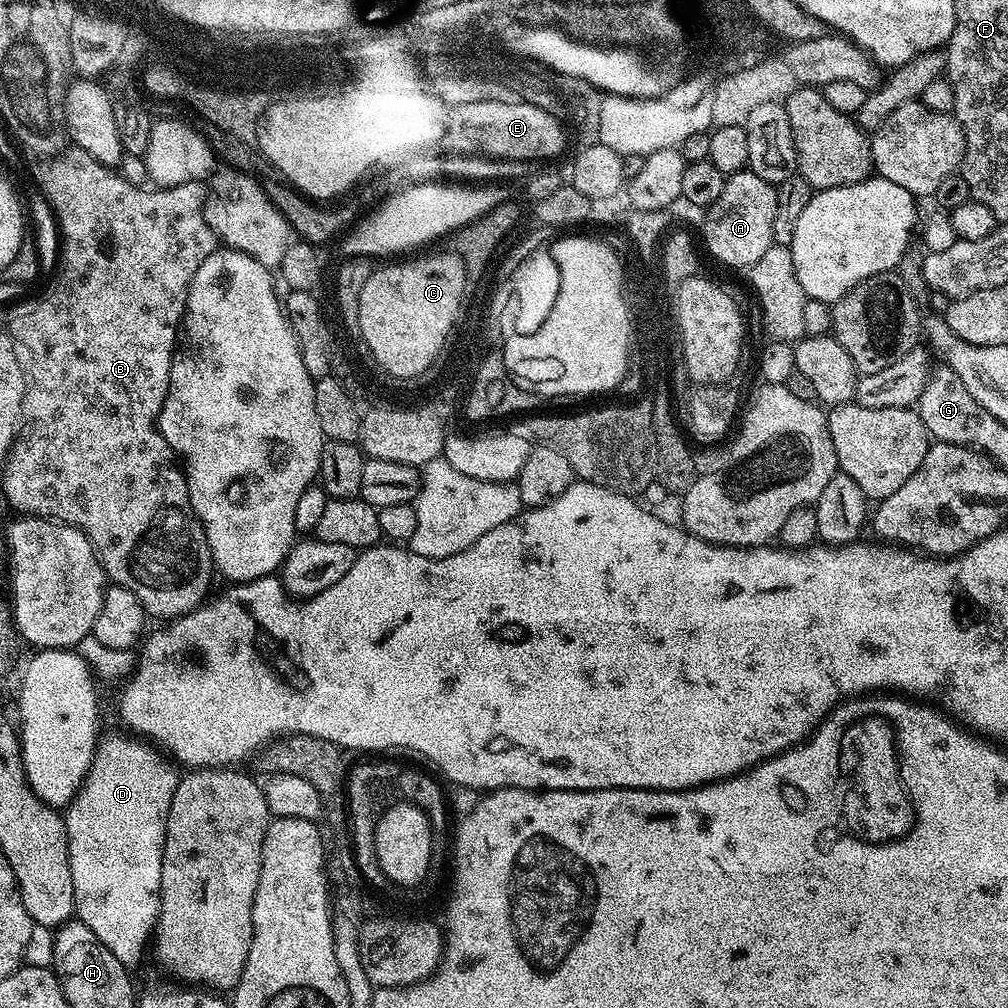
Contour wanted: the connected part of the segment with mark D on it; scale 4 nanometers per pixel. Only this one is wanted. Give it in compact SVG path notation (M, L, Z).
M106 736L97 743L84 783L67 805L63 817L78 919L93 931L94 938L110 950L118 962L133 966L144 956L144 942L147 938L149 941L160 911L166 818L170 814L178 772L151 743L140 738L127 740L124 736Z

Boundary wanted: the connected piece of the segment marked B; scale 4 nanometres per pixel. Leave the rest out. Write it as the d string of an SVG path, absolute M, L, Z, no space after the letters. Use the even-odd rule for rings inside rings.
M72 146L67 150L51 157L44 158L39 161L40 165L36 168L36 184L35 186L45 199L48 200L49 206L52 208L52 214L55 216L55 220L59 227L59 239L62 241L62 251L59 253L59 265L56 268L54 275L51 277L52 285L33 302L32 305L27 308L26 305L20 304L16 308L16 313L12 316L12 321L6 325L6 331L15 340L17 349L26 357L26 383L24 385L24 407L22 409L22 423L18 428L18 435L15 440L12 441L12 449L8 451L8 459L3 461L2 468L4 468L4 496L17 508L17 513L24 516L38 516L45 520L54 520L61 524L69 524L71 528L79 528L81 532L87 536L93 548L96 549L96 555L100 558L100 565L104 567L107 579L112 584L121 584L126 590L130 590L134 594L138 594L138 598L142 602L145 613L149 617L161 616L161 621L168 622L177 616L185 616L187 612L193 612L195 608L199 608L201 604L205 603L209 599L210 593L208 593L208 587L212 584L212 576L214 577L214 565L212 563L212 551L208 545L208 539L204 533L204 527L200 525L200 520L196 516L196 511L192 508L192 503L188 500L188 477L185 469L178 463L177 457L172 451L172 447L166 442L166 438L162 438L160 429L158 427L158 421L160 419L160 411L164 405L164 399L168 393L168 387L170 386L170 370L172 369L172 357L177 355L178 343L176 344L176 336L178 340L178 333L182 328L182 321L184 319L184 313L188 307L188 291L190 290L190 284L194 282L194 274L198 274L198 266L202 266L202 262L206 262L206 258L211 252L216 251L218 247L218 237L215 232L212 231L211 225L208 224L208 218L204 213L204 206L208 202L210 195L209 189L205 187L201 181L191 180L185 184L176 184L172 188L161 187L159 190L145 190L144 188L135 188L128 180L123 180L122 177L116 173L115 167L107 164L99 164L89 152L82 150L81 148ZM130 200L144 200L144 256L146 256L146 264L140 264L140 268L134 268L132 274L128 274L128 278L124 280L118 280L116 278L116 212L120 214L120 218L126 214L130 214Z

